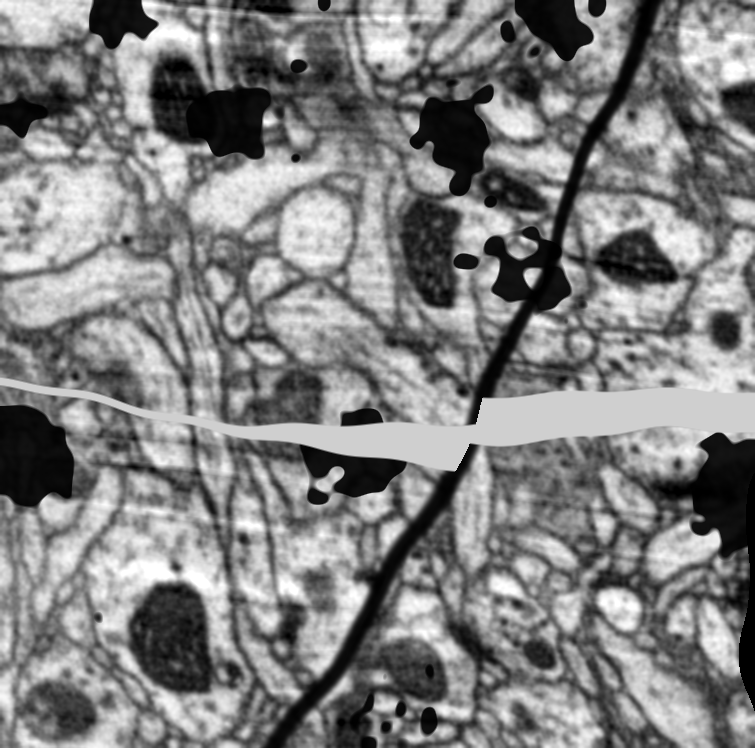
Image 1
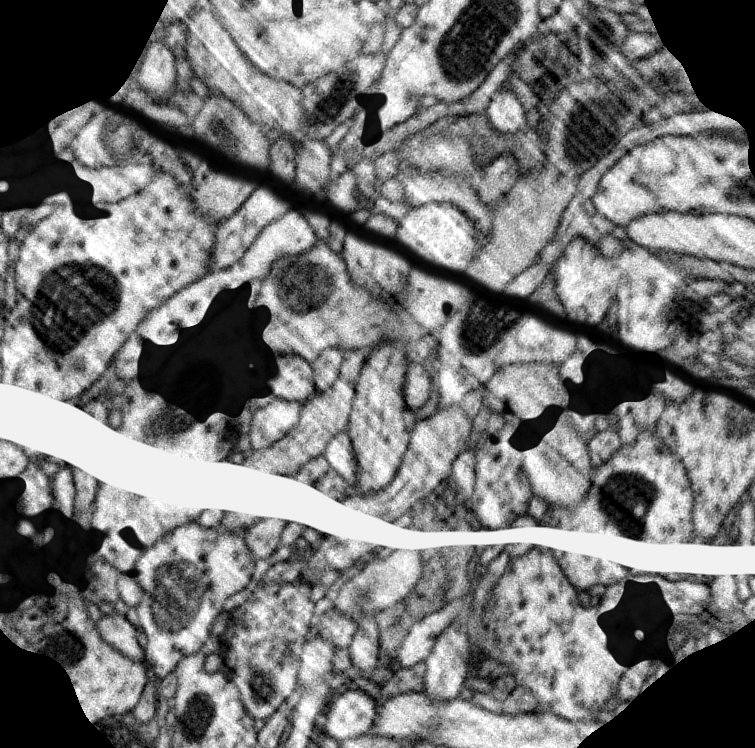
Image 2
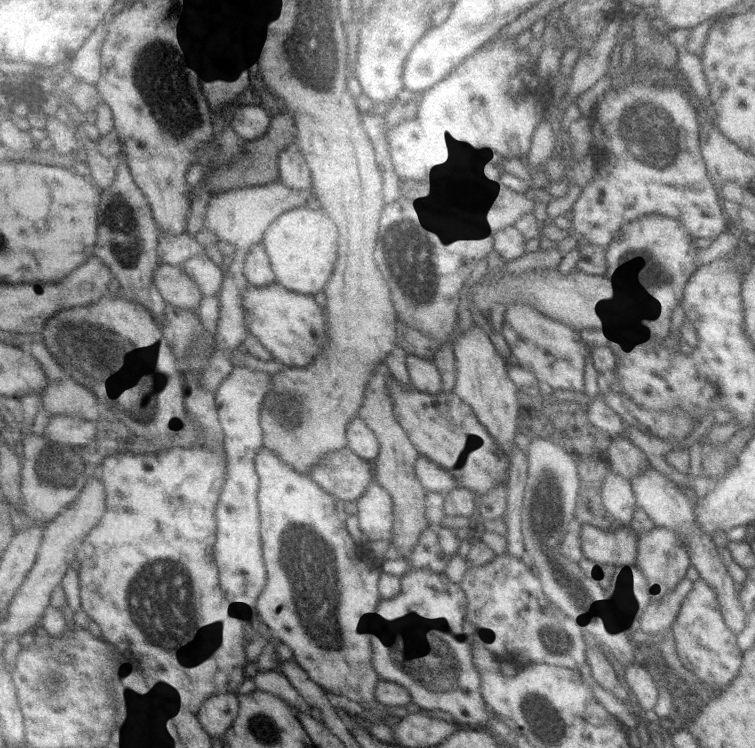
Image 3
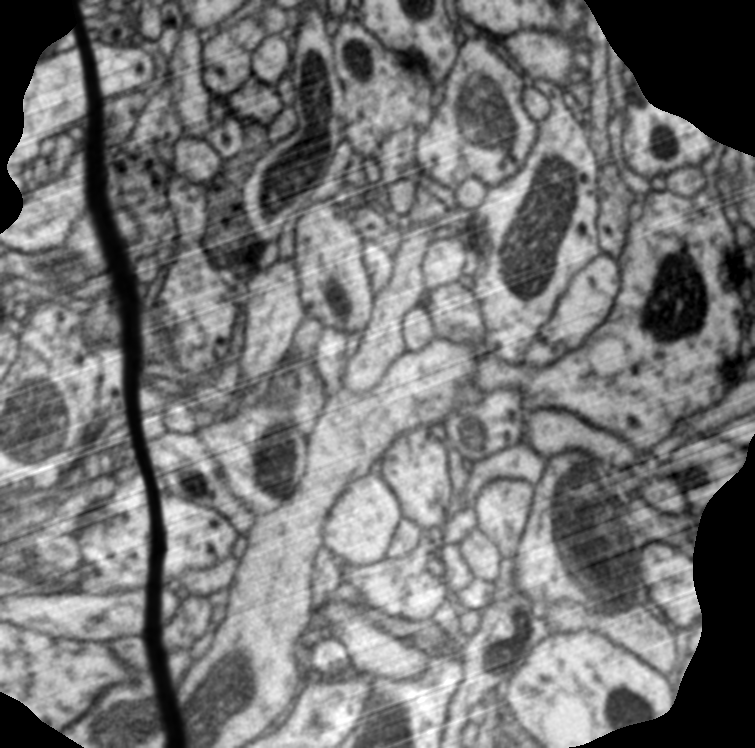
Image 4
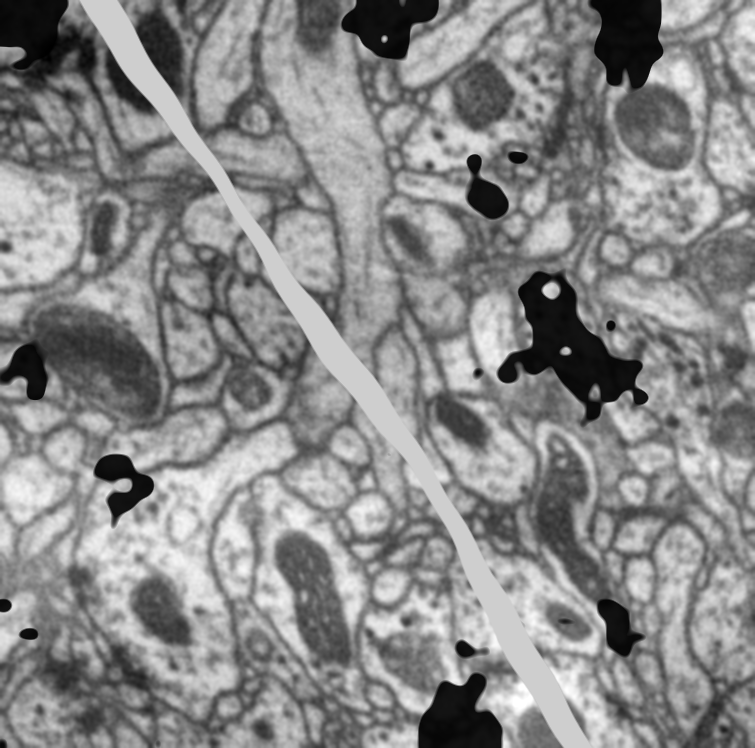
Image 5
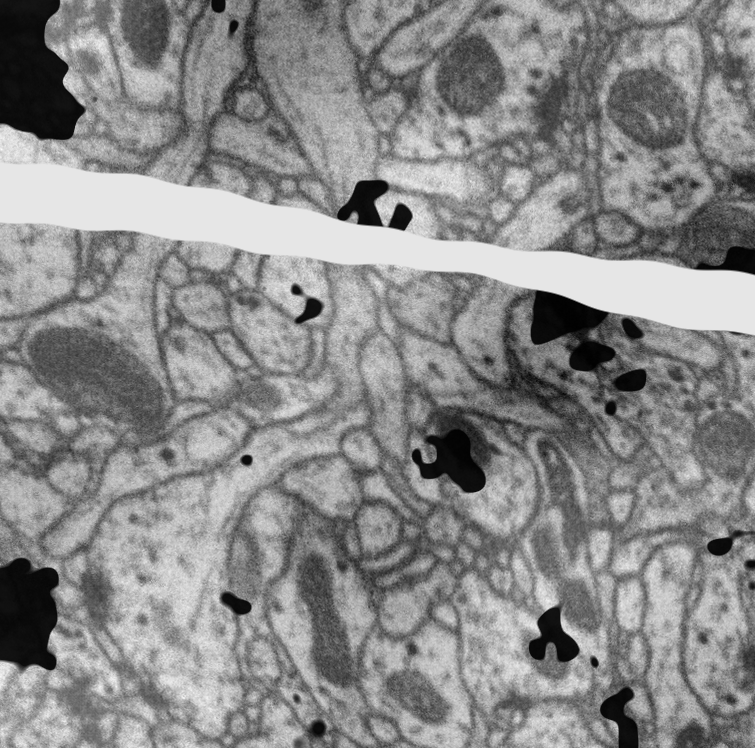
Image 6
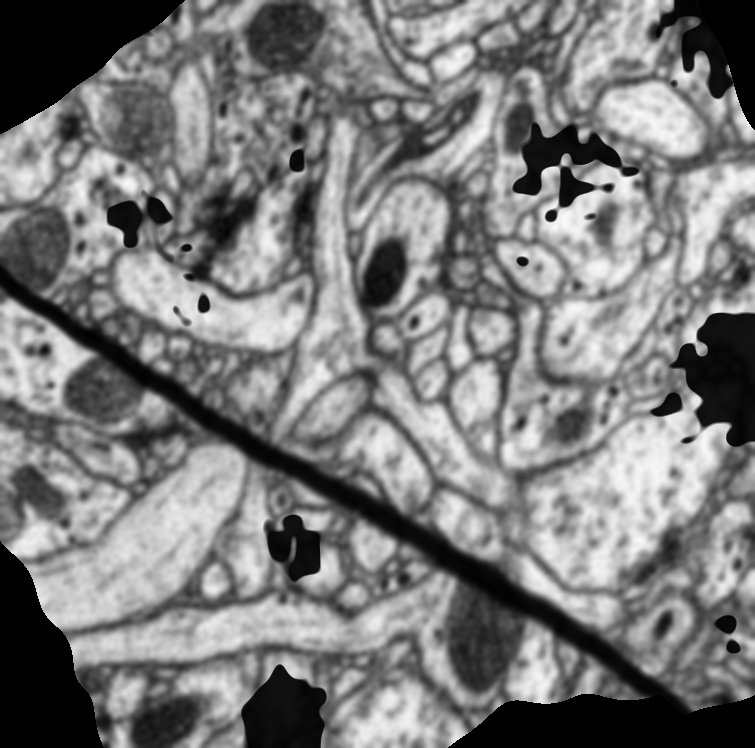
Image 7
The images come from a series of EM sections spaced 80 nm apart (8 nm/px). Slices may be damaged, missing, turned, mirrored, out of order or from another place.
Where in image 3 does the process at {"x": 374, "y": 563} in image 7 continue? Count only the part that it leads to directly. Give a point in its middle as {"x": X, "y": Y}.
{"x": 178, "y": 290}

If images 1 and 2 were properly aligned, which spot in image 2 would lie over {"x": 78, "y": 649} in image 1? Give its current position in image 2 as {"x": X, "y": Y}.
{"x": 2, "y": 240}

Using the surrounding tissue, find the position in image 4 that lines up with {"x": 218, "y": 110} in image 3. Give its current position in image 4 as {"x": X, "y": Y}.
{"x": 350, "y": 684}

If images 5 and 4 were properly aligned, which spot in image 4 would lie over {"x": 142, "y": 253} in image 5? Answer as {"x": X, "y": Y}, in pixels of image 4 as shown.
{"x": 495, "y": 606}

